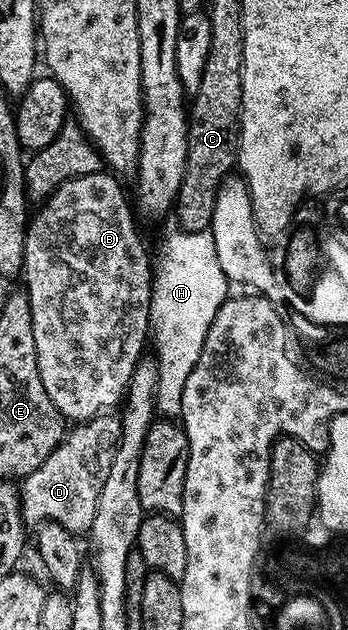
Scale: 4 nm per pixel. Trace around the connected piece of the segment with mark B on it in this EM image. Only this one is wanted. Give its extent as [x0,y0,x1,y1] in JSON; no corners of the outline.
[21,171,153,421]

